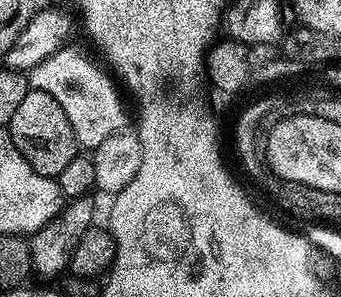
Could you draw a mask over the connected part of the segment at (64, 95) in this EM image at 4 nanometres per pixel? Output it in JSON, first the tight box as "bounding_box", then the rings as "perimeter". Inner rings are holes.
{"bounding_box":[29,45,124,149],"perimeter":[[[70,45],[60,47],[57,53],[45,57],[41,65],[33,68],[29,73],[29,83],[39,95],[49,93],[49,97],[61,105],[80,148],[93,149],[114,131],[124,130],[123,107],[111,85],[112,78]]]}

